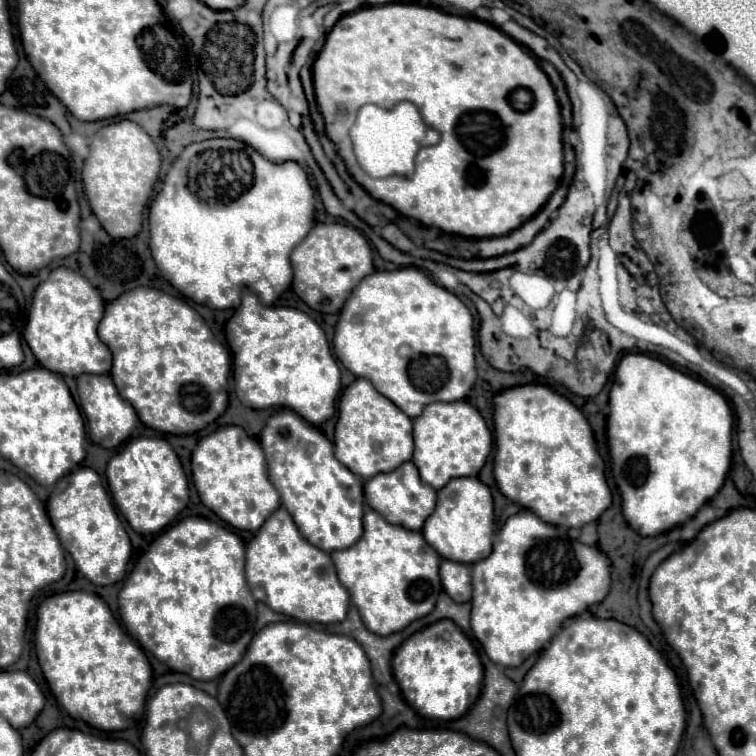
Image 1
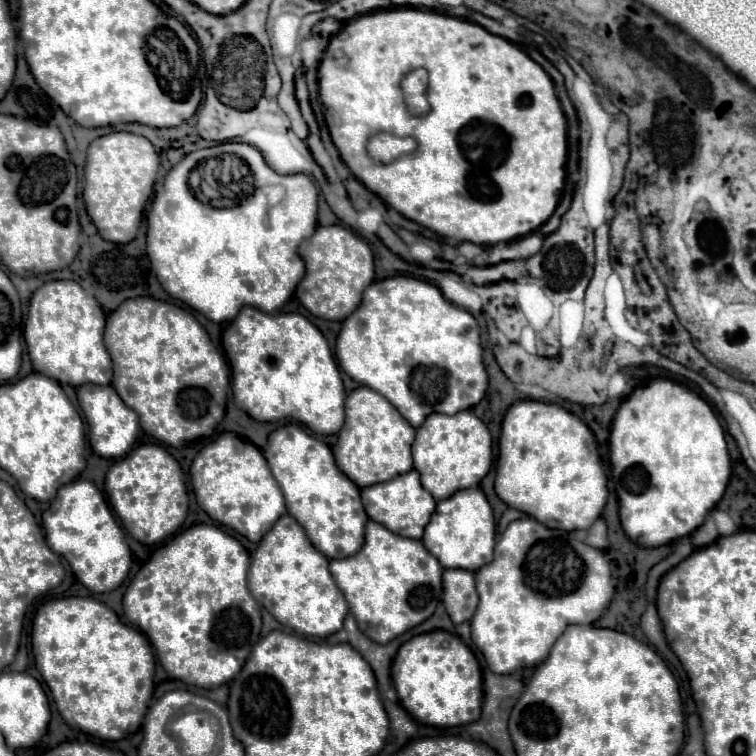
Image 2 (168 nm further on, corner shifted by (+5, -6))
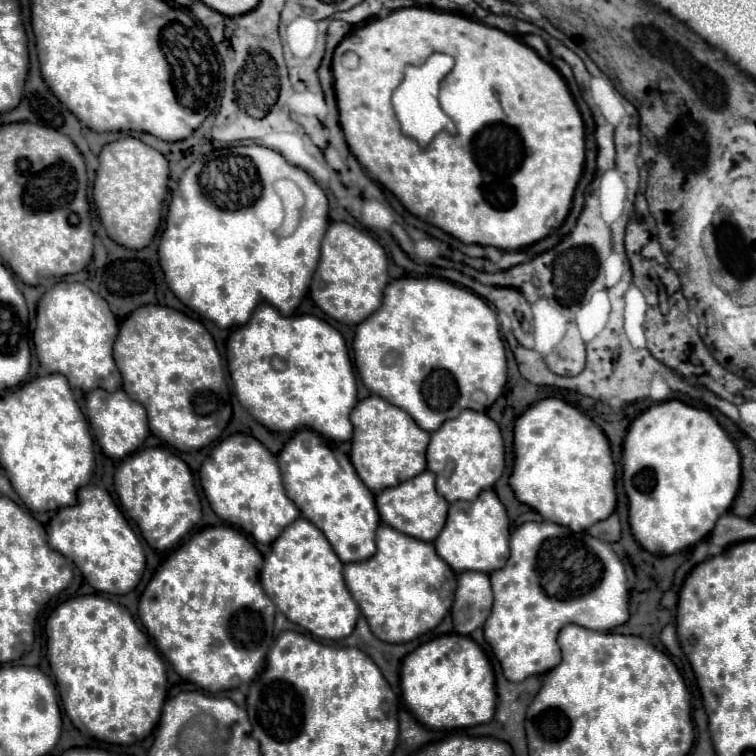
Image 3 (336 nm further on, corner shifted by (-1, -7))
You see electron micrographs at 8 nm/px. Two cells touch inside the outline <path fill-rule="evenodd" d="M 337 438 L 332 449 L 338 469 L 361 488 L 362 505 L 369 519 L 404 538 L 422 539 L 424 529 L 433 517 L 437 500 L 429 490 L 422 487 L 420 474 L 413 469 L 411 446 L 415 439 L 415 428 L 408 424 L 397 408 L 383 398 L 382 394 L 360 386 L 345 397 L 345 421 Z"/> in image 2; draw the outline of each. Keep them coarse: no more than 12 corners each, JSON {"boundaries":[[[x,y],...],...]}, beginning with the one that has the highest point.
{"boundaries":[[[382,394],[345,397],[332,449],[360,488],[413,470],[415,428]],[[415,469],[361,488],[369,519],[422,539],[437,500]]]}

